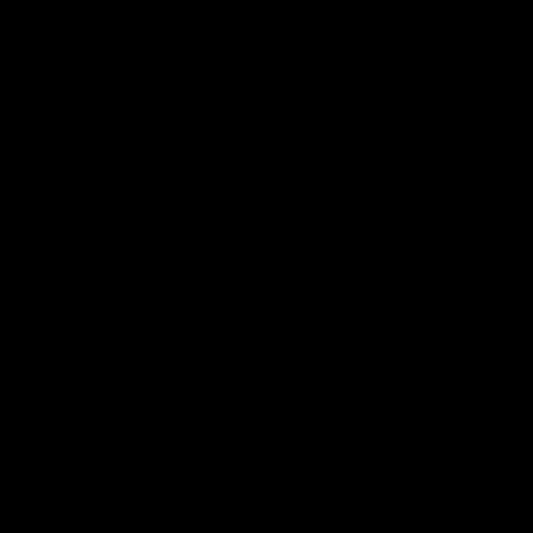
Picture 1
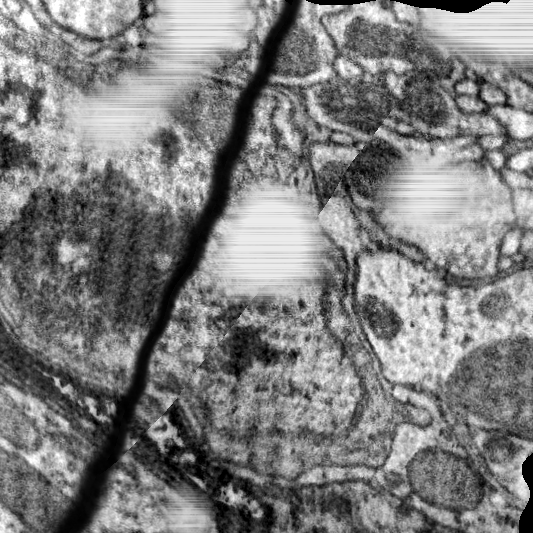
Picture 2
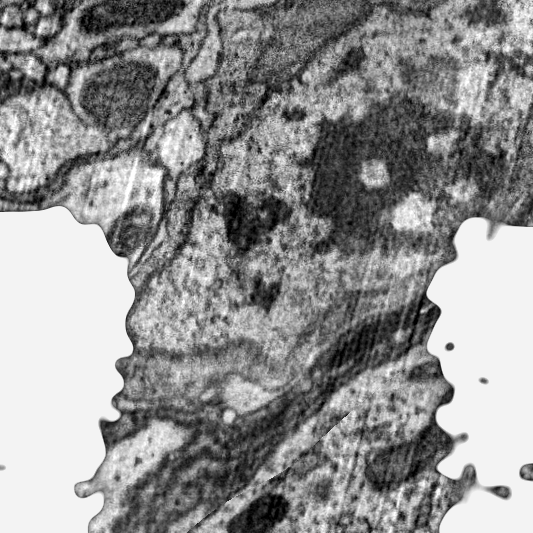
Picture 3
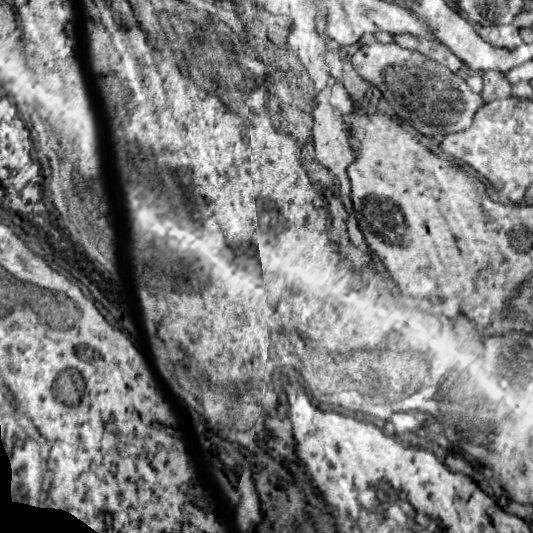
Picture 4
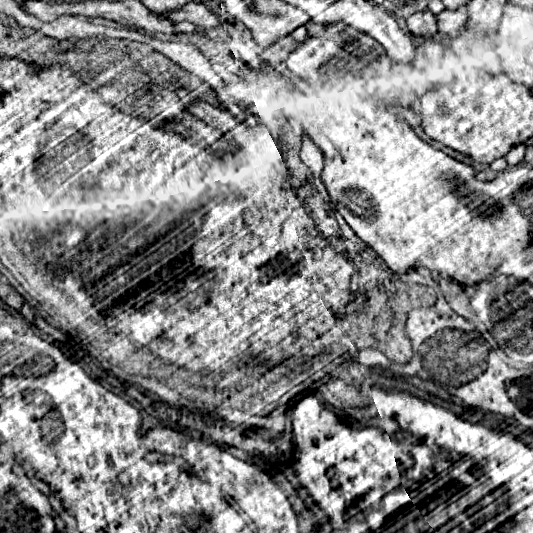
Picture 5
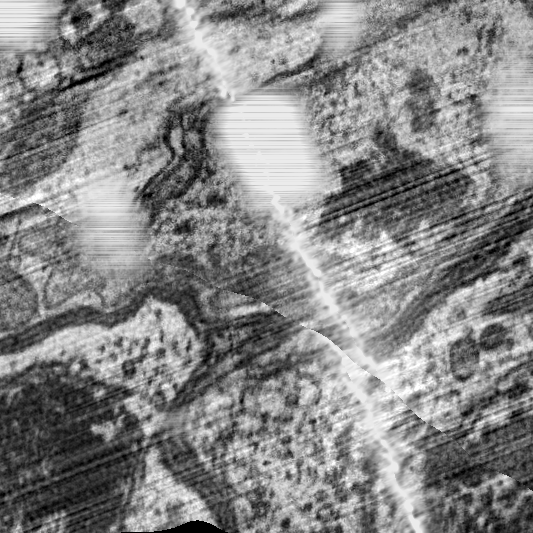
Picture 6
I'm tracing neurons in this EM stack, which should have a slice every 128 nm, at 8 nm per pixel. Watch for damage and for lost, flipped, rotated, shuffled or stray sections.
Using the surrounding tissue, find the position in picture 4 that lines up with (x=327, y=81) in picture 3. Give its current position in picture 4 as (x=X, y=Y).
(x=203, y=118)

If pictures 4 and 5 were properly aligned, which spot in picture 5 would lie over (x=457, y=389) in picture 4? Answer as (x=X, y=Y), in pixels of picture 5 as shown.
(x=449, y=361)

